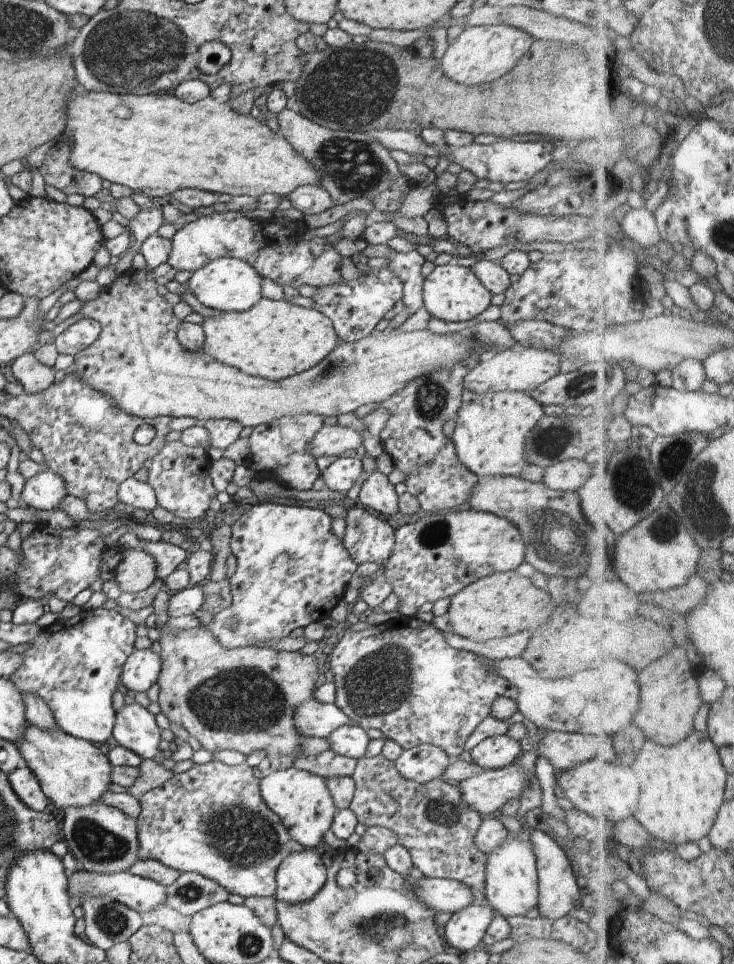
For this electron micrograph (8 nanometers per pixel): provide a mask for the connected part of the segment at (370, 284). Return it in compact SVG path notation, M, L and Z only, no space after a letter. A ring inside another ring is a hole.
M366 268L362 271L362 275L357 280L346 281L342 278L329 287L318 288L317 294L312 297L315 302L316 310L326 315L332 322L339 340L344 343L353 343L361 338L367 337L375 331L375 326L382 320L382 317L388 310L394 308L394 304L403 298L403 286L400 280L388 268L376 270Z

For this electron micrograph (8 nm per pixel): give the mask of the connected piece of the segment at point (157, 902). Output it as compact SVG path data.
M78 868L76 872L68 873L69 880L67 891L74 905L81 906L82 901L91 897L108 897L116 903L124 903L133 908L136 912L152 913L154 908L161 906L166 900L165 886L154 882L152 879L144 878L140 875L132 874L128 871L117 873L95 873L84 868Z

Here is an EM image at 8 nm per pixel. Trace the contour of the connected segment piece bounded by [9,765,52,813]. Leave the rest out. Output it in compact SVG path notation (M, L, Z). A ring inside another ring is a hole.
M26 766L14 769L9 774L9 784L16 796L28 807L42 813L51 805L51 800L44 794L35 774Z

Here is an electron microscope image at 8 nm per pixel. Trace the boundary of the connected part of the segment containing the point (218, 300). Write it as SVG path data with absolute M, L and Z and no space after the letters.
M220 257L194 271L188 286L196 298L212 310L244 312L262 298L260 282L262 276L251 264L234 257Z

